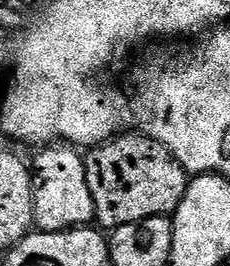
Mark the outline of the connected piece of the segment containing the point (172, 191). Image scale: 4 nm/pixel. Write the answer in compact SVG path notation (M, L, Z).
M121 134L107 144L91 149L84 162L86 182L94 198L95 223L104 230L155 216L171 217L190 183L189 173L160 140L154 140L147 134L128 135Z

